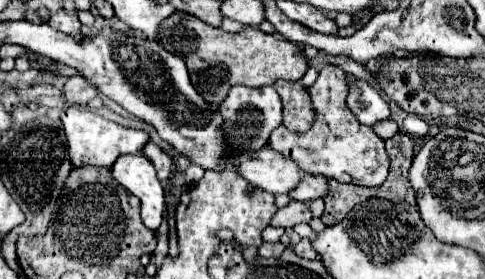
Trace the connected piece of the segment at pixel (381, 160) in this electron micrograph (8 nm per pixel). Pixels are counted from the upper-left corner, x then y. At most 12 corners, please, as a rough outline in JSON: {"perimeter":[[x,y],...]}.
{"perimeter":[[346,72],[308,88],[316,122],[268,146],[306,174],[358,186],[388,176],[384,140],[346,106]]}

